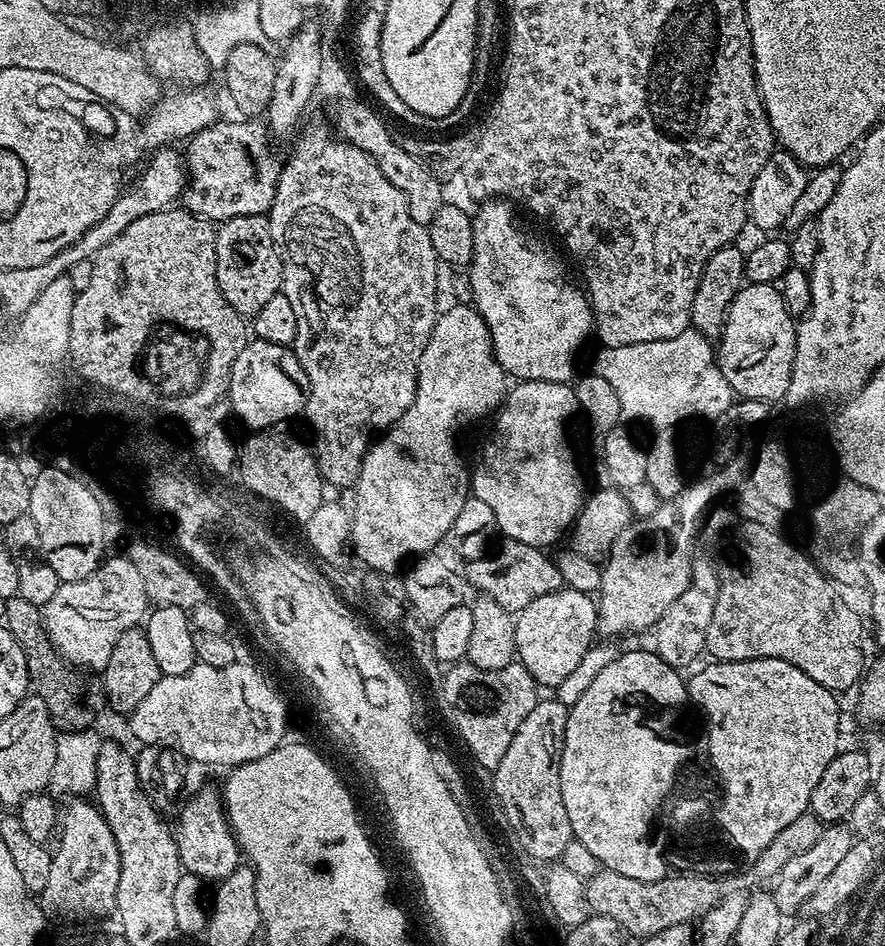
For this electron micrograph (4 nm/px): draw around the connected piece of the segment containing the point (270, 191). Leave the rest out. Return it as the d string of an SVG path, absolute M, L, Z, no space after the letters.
M256 118L235 119L217 119L215 124L208 125L191 137L186 146L186 187L182 204L203 220L223 222L239 216L263 216L272 209L272 203L276 200L282 164L272 153L272 144L268 141L269 129Z

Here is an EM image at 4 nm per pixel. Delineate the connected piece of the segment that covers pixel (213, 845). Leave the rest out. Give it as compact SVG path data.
M200 788L188 801L183 801L178 812L180 821L174 824L176 849L180 855L180 867L185 873L197 876L201 882L225 880L242 863L242 849L224 807L221 789Z

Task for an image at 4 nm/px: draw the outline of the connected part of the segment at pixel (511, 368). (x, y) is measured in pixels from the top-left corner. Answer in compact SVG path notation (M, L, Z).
M503 198L485 200L477 208L480 209L474 212L472 221L474 254L466 275L472 288L471 303L478 314L482 314L490 330L496 361L509 377L517 376L520 382L541 380L551 384L569 383L573 379L572 363L576 360L576 351L583 346L584 339L590 336L594 328L592 306L585 289L564 273L564 264L556 257L555 250L548 248L542 237L535 236L516 217L517 209L509 201Z

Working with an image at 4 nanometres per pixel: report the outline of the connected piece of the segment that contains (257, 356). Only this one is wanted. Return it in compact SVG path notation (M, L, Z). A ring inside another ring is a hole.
M249 339L248 344L234 358L234 366L230 370L227 403L232 406L232 416L240 419L248 430L275 429L283 425L283 420L291 416L300 416L306 403L306 388L299 379L295 380L284 369L285 345Z

